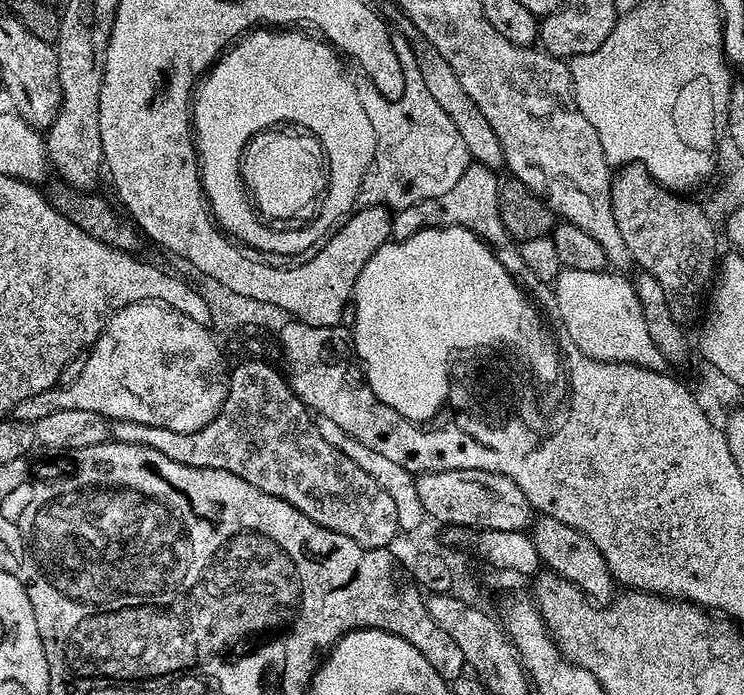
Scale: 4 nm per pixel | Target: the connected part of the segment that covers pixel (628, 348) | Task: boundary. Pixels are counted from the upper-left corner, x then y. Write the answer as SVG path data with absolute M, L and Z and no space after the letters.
M563 267L553 287L558 302L559 321L564 323L571 340L587 357L596 361L665 371L668 361L650 338L635 285L622 276L625 275L606 270L580 271Z

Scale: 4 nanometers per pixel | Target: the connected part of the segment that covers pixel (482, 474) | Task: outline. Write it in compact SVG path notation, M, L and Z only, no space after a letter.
M480 469L421 472L416 476L416 486L425 517L433 516L443 526L523 532L534 520L534 509L526 494L500 473Z

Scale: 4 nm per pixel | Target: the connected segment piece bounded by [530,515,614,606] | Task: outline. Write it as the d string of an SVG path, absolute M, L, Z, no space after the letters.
M537 515L531 525L530 535L534 546L537 547L540 563L547 571L556 573L563 580L569 580L597 606L607 605L613 599L612 571L602 558L598 546L594 546L594 542L586 538L586 534L574 530L574 526L566 526L566 522L558 522L558 518Z

